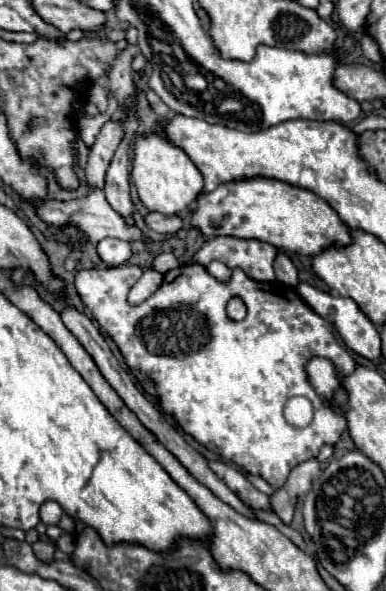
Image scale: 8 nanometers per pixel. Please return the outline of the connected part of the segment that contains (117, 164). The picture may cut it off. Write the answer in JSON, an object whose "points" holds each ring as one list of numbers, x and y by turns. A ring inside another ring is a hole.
{"points":[[125,136,125,140,119,144,119,148,109,164,109,170,105,176,105,188,103,188,109,206,125,218,127,226,135,226,133,200,129,194,129,170,127,170,131,140,133,140,131,136]]}

